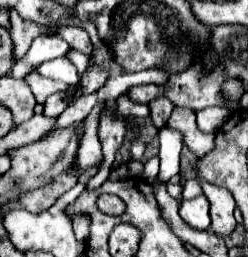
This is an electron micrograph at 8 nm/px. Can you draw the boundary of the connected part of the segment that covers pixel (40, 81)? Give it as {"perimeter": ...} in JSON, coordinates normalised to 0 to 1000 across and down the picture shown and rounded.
{"perimeter":[[[145,280],[105,288],[105,296],[97,296],[97,311],[105,311],[105,327],[121,335],[121,350],[129,350],[129,366],[137,366],[137,381],[145,381],[145,397],[153,397],[153,405],[169,405],[202,366],[266,358],[266,350],[282,342],[282,335],[274,335],[274,327],[258,327],[258,319],[218,319],[218,311],[177,304],[177,296],[145,288]]]}

